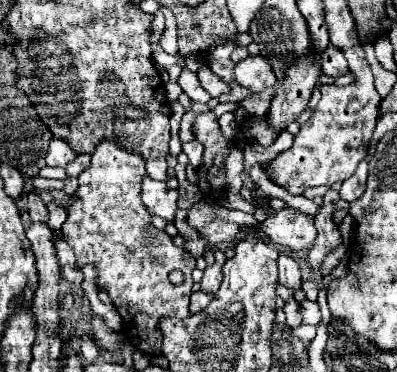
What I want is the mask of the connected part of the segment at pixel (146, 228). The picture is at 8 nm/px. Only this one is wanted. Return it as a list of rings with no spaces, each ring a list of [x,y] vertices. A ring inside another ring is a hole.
[[[102,139],[94,153],[90,165],[78,175],[78,189],[74,193],[74,201],[66,205],[68,219],[62,225],[64,241],[76,253],[76,269],[82,271],[86,263],[92,263],[98,271],[96,283],[100,289],[106,289],[116,311],[122,317],[124,333],[128,341],[144,355],[162,355],[160,349],[160,333],[156,329],[156,321],[164,315],[168,317],[188,317],[188,299],[192,293],[192,269],[196,267],[196,257],[192,257],[186,249],[180,249],[172,243],[164,231],[156,229],[150,223],[150,213],[144,209],[140,201],[140,181],[146,175],[144,161],[136,153],[128,153],[120,149],[112,139]],[[180,269],[184,273],[182,285],[172,285],[168,275],[170,271]]]

